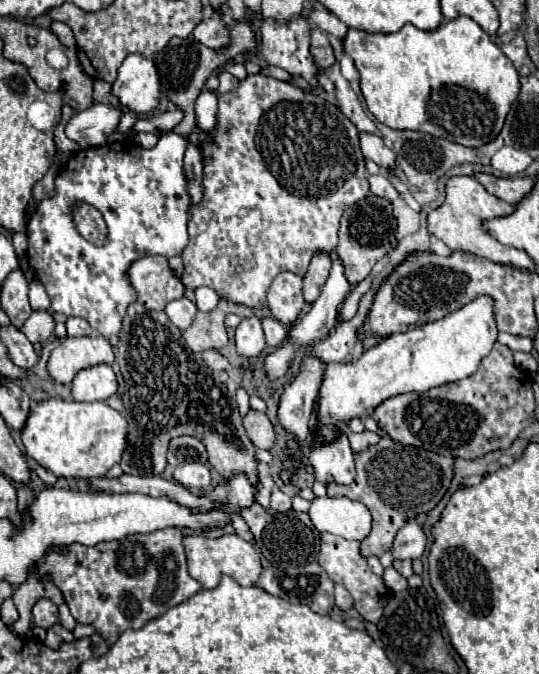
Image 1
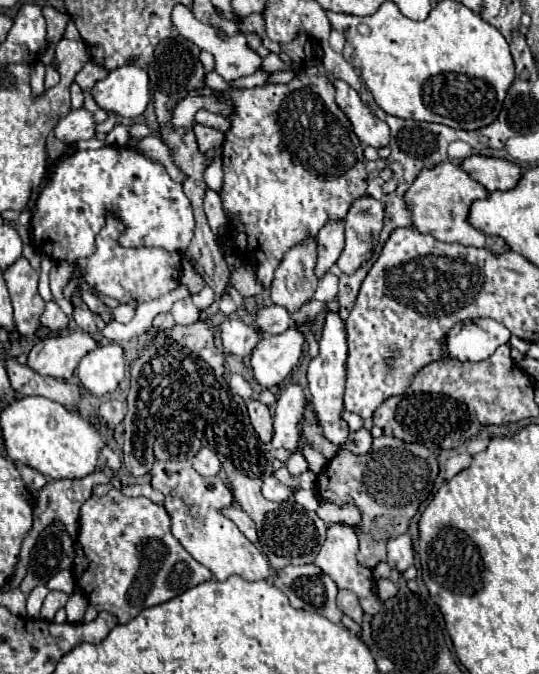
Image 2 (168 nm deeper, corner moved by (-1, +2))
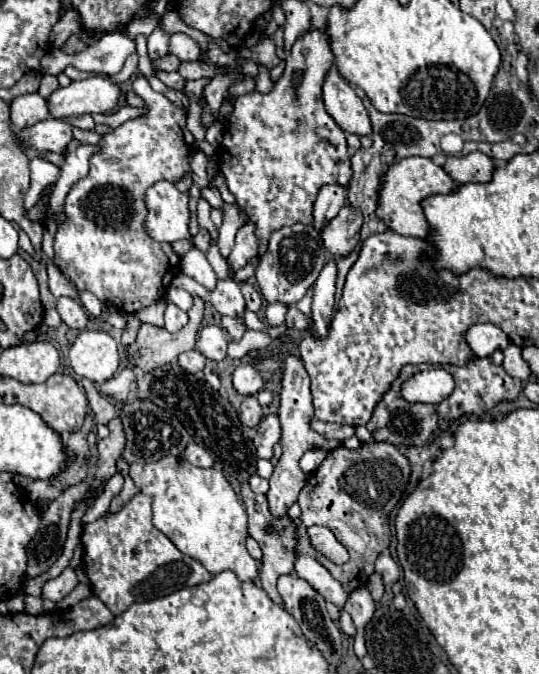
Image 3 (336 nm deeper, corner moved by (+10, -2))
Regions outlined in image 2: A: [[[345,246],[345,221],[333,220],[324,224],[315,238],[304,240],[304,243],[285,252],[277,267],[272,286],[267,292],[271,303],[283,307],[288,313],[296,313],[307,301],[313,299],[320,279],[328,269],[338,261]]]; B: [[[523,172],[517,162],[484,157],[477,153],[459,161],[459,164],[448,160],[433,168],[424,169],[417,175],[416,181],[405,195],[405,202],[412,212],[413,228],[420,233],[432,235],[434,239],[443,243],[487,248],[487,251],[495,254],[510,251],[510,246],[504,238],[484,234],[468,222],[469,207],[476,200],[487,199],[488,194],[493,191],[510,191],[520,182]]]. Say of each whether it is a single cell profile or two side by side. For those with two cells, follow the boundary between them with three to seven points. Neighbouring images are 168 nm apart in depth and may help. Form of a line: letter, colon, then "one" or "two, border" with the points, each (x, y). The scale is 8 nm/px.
A: two, border (315, 238), (316, 260), (314, 273), (318, 280)
B: two, border (459, 163), (474, 179), (489, 192)

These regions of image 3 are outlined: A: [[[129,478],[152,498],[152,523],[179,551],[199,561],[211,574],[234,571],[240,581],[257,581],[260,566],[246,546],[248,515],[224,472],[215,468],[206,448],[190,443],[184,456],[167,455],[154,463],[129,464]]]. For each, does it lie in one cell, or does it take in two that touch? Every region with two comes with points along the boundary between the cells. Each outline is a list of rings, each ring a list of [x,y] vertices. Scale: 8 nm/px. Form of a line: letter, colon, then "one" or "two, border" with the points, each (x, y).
A: two, border (183, 457), (193, 465), (201, 467), (213, 466)

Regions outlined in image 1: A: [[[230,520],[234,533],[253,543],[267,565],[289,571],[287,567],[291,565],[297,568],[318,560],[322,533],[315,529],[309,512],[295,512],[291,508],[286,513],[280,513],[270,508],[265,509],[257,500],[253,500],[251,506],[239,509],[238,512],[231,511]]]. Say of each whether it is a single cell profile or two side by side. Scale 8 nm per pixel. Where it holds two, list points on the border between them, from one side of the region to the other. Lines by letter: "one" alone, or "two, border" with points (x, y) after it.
A: two, border (238, 511), (238, 514), (252, 534), (253, 542)

